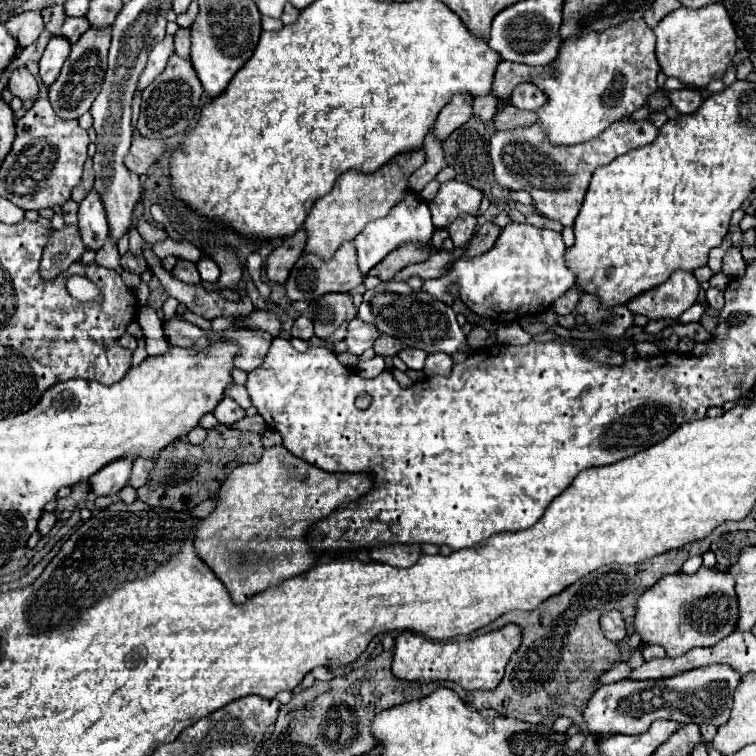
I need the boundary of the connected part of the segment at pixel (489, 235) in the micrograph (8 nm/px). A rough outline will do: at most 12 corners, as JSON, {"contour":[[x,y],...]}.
{"contour":[[482,224],[464,256],[482,256],[494,246],[500,228]]}

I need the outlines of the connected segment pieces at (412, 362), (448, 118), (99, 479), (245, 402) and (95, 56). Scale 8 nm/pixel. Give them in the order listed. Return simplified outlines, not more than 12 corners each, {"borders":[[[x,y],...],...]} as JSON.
{"borders":[[[416,348],[398,352],[398,358],[412,370],[422,370],[426,352]],[[468,92],[456,94],[438,114],[434,134],[446,140],[472,118]],[[132,458],[104,466],[88,480],[94,496],[114,496],[126,486]],[[230,386],[232,396],[244,410],[252,406],[246,386]],[[86,30],[64,62],[48,100],[78,120],[100,94],[108,30]]]}

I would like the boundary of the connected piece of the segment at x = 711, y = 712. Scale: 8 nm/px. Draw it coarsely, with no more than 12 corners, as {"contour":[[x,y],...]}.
{"contour":[[724,664],[604,684],[584,708],[600,738],[658,718],[730,718],[740,674]]}

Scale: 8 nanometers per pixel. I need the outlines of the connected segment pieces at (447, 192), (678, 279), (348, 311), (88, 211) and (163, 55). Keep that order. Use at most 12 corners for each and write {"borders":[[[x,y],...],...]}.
{"borders":[[[444,182],[428,204],[434,228],[460,214],[478,216],[482,192],[466,182]],[[676,270],[628,302],[650,320],[678,318],[698,300],[694,274]],[[350,294],[316,300],[316,336],[346,338],[358,308]],[[94,190],[80,202],[78,230],[86,250],[108,238],[104,204]],[[166,36],[152,48],[138,82],[146,88],[174,54],[174,38]]]}

